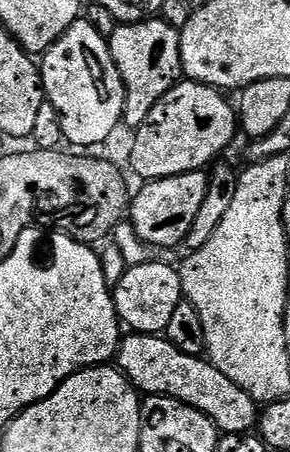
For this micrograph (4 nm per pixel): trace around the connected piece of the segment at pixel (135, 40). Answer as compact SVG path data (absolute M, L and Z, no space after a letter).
M163 18L139 20L136 24L121 23L108 40L118 74L124 83L124 118L132 130L148 121L150 110L181 79L180 34Z

